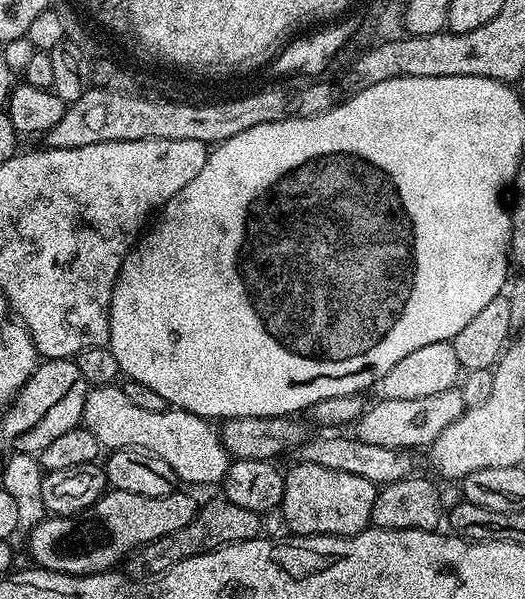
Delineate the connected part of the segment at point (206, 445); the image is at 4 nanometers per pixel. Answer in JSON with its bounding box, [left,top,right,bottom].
[82,383,230,486]

